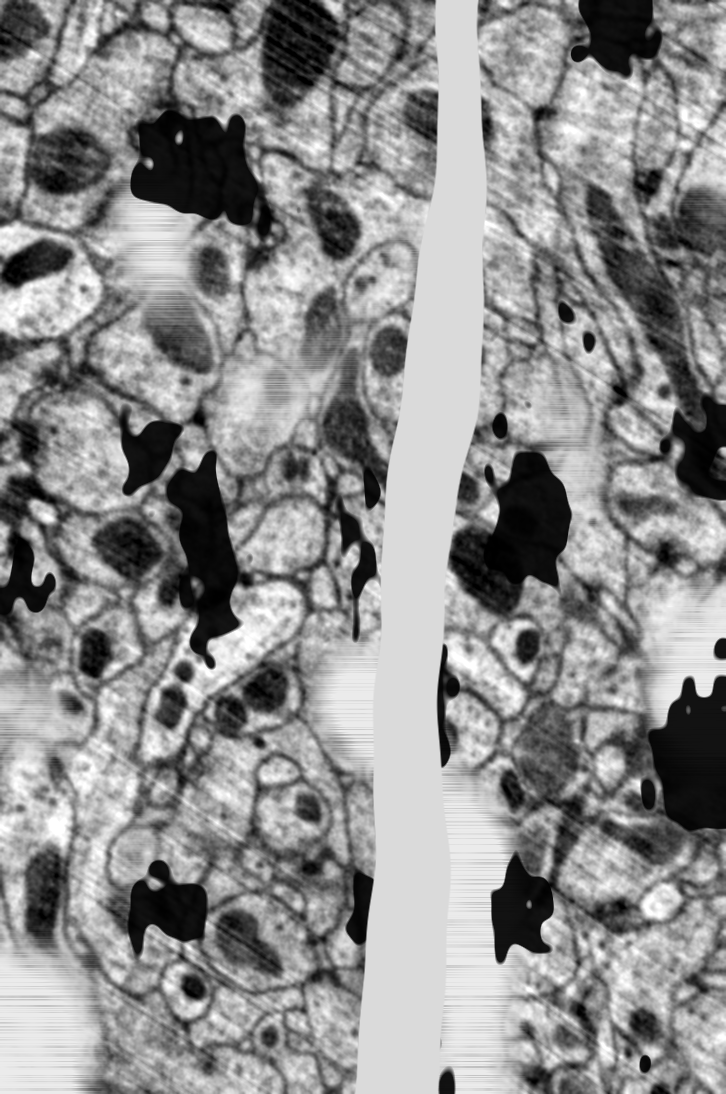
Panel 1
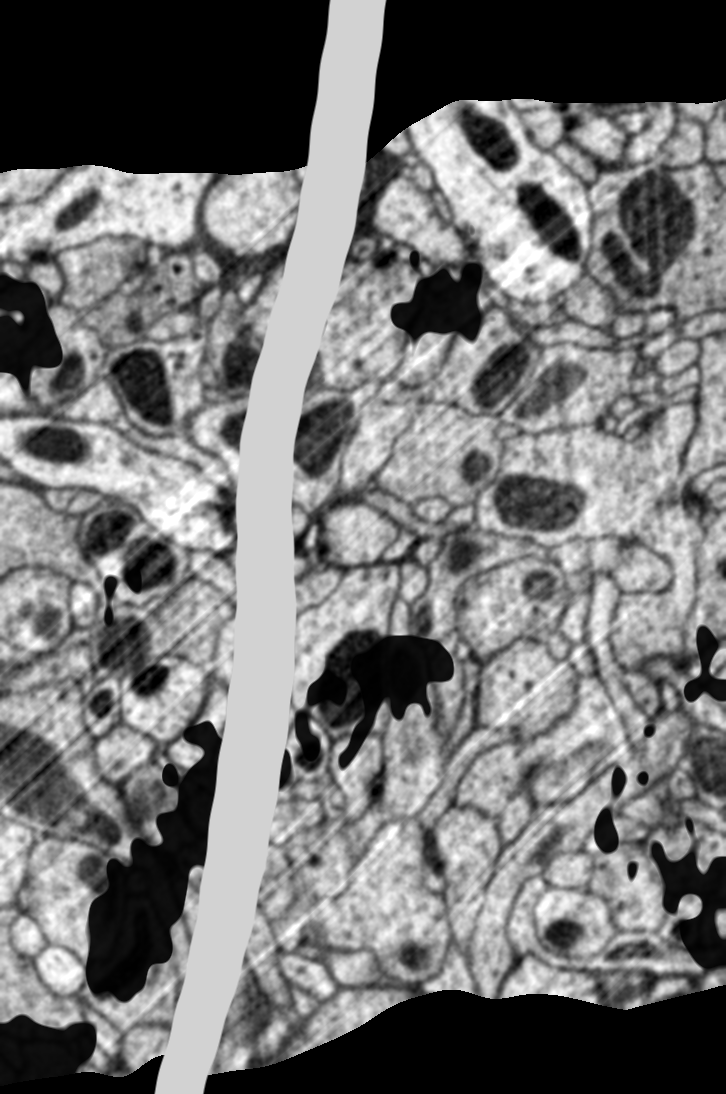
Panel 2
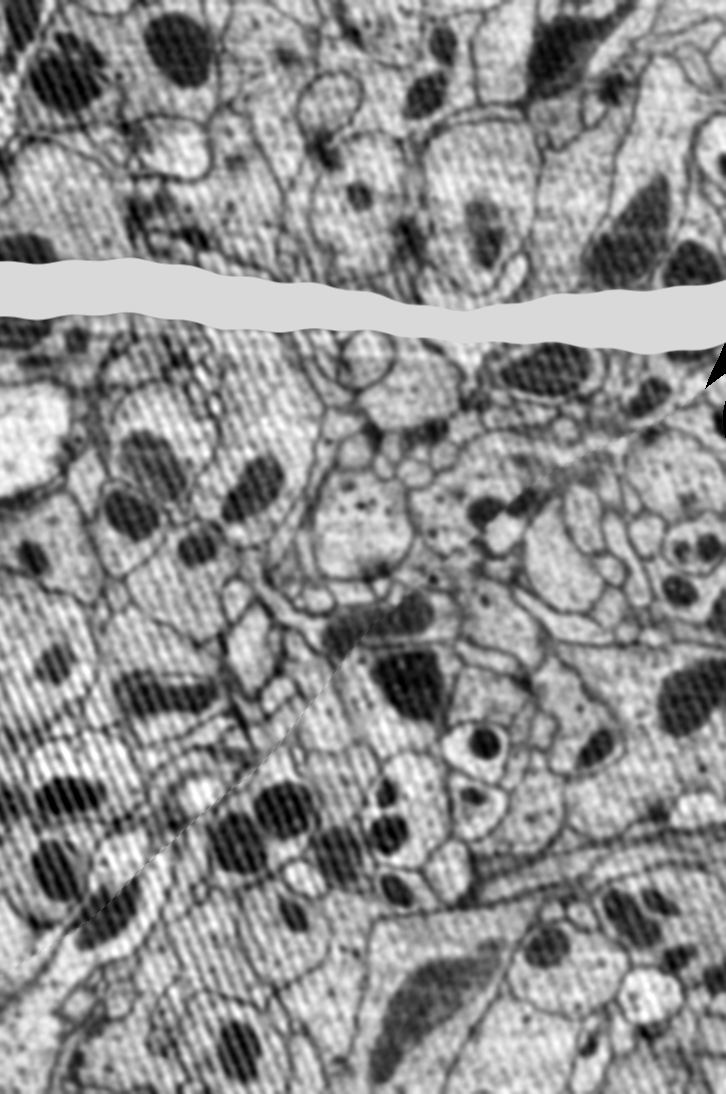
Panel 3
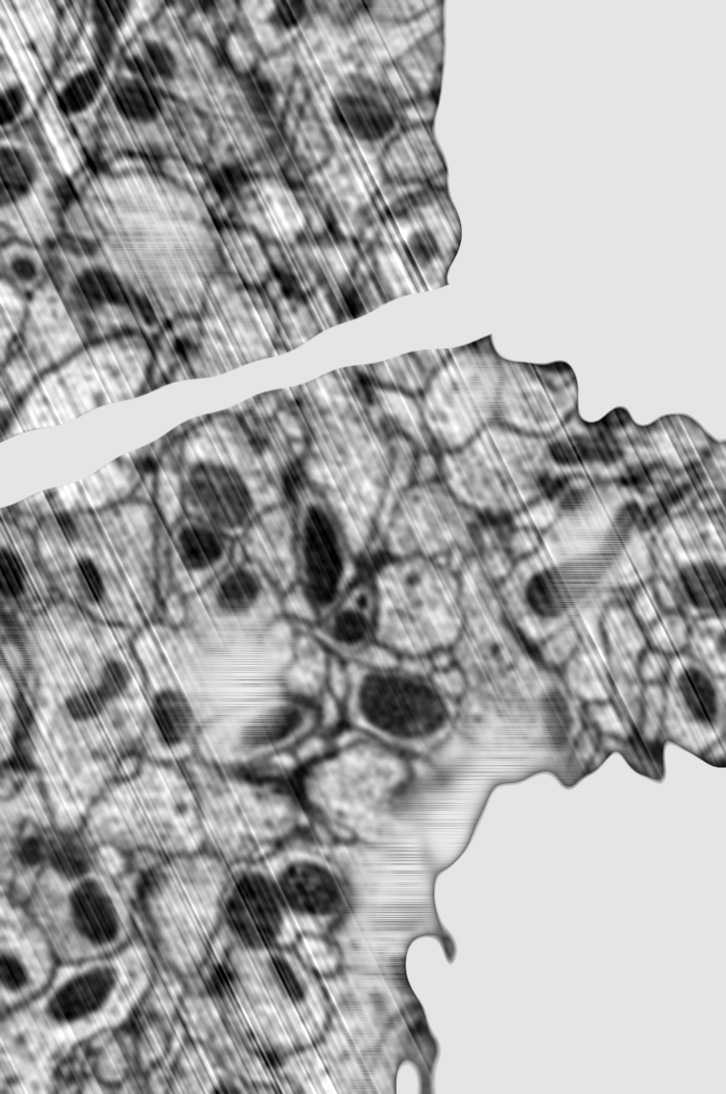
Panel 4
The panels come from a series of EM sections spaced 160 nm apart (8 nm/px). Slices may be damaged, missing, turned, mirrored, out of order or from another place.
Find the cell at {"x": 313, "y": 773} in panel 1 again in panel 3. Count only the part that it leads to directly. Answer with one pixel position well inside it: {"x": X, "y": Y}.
{"x": 205, "y": 940}

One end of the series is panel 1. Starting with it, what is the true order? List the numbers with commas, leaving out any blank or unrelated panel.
1, 2, 3, 4

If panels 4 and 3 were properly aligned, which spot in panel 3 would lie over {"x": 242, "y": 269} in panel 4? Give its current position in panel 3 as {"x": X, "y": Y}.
{"x": 169, "y": 219}

